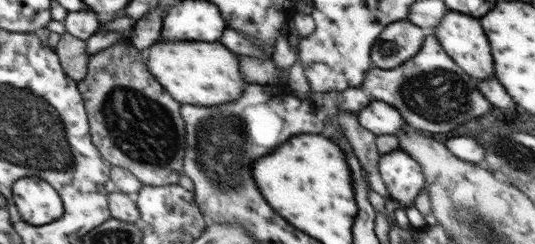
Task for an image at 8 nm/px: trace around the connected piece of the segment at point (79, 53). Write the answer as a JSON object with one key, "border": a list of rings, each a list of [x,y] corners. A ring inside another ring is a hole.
{"border":[[[67,31],[61,35],[56,51],[65,64],[65,69],[77,81],[82,82],[88,76],[88,41]]]}

